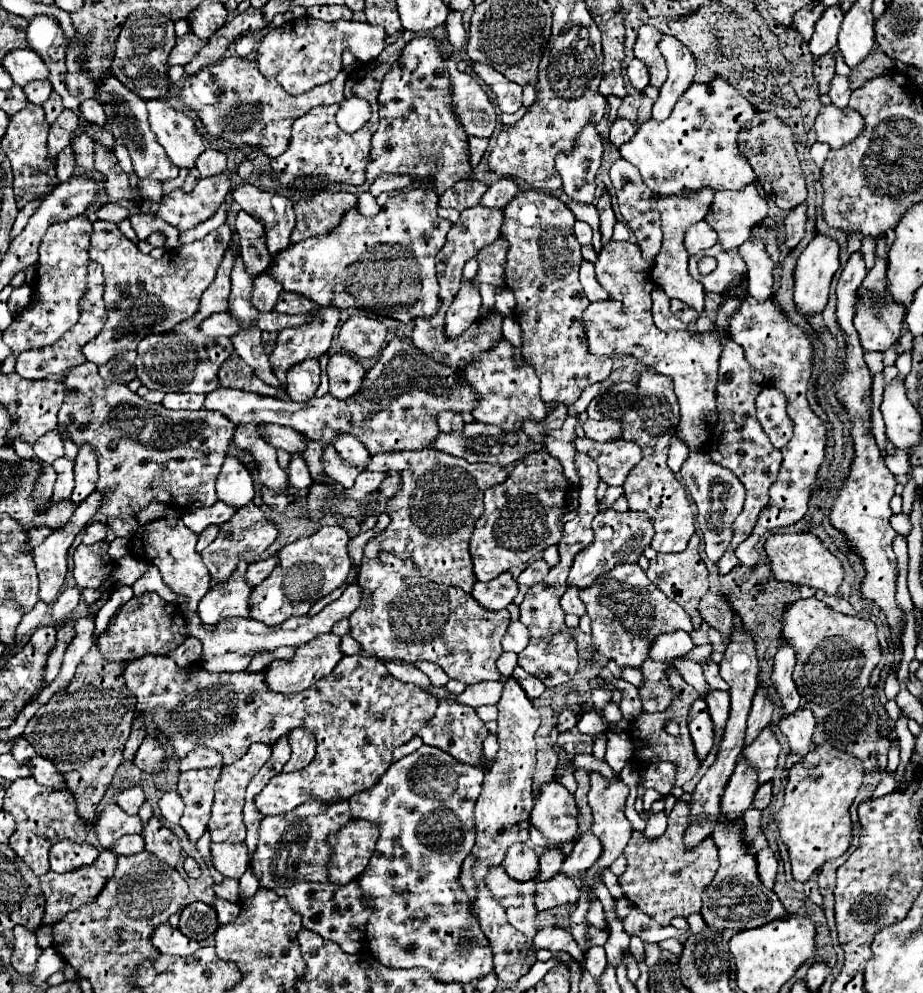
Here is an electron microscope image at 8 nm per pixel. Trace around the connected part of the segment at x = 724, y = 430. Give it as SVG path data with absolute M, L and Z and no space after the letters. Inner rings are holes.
M723 337L723 351L719 357L719 383L717 383L717 411L719 411L719 423L715 427L713 439L711 439L711 461L717 465L723 465L731 469L741 483L747 489L747 499L741 515L733 523L733 541L729 543L727 551L719 559L719 575L729 573L735 565L739 565L739 559L735 557L735 547L751 535L759 513L769 503L769 487L775 483L779 465L781 465L781 451L775 449L765 431L761 429L757 417L755 417L755 397L763 389L765 379L759 371L755 371L743 355L743 349L733 343L729 337Z

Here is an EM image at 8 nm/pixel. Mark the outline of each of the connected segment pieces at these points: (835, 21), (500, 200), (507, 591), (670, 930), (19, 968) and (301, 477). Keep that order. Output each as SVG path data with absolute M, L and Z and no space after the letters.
M833 5L833 7L825 9L823 17L815 25L815 33L813 33L813 39L809 43L809 51L813 57L825 55L837 45L837 33L839 33L841 21L843 21L841 7Z
M503 177L503 179L499 179L497 183L493 183L493 185L487 189L485 197L481 199L481 205L483 205L483 207L493 207L493 209L505 209L507 203L515 197L517 191L519 191L519 189L517 189L517 185L513 183L513 179Z
M501 573L489 583L475 583L471 597L489 611L505 609L517 595L517 581L511 573Z
M637 907L631 909L631 913L627 915L627 919L623 919L623 929L629 935L637 935L641 941L649 941L649 943L659 943L665 939L676 937L680 931L669 925L662 927L658 923L653 923L653 919L649 915L645 915L643 911L639 911Z
M15 927L15 947L13 947L13 957L11 957L11 967L21 975L21 977L31 977L31 971L35 971L35 963L41 955L41 947L37 945L37 939L31 931L25 927Z
M293 455L291 457L291 465L289 465L289 481L293 487L297 489L303 489L303 487L311 487L313 485L313 479L309 475L309 469L307 469L307 463L305 459Z

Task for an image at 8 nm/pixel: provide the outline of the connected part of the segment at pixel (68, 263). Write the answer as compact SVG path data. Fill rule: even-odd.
M81 215L81 217L73 217L69 221L61 221L61 223L55 223L53 227L49 227L49 231L45 233L43 237L43 243L39 247L39 271L37 271L37 277L35 277L35 283L33 283L33 291L37 291L39 295L35 297L35 305L27 307L21 317L17 317L9 329L3 333L3 341L11 347L11 351L15 355L27 351L27 349L41 349L45 345L51 345L59 339L59 335L67 333L71 329L71 325L77 321L79 317L79 301L83 299L85 295L85 289L87 289L87 265L89 265L89 247L91 247L91 221Z

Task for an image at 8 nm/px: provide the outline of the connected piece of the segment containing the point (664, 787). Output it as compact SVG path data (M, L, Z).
M653 763L647 765L645 775L639 777L639 785L645 789L655 789L661 795L667 795L675 781L675 765L673 763Z

